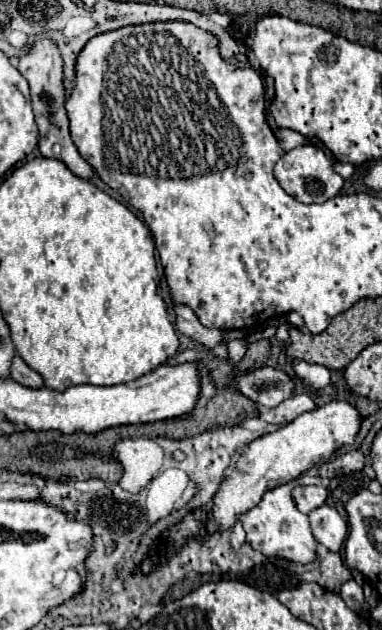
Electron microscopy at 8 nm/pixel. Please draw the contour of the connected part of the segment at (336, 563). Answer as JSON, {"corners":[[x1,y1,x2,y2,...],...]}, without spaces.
{"corners":[[328,553,326,559,320,561,320,579,318,583,330,591,340,591,340,587,352,579,352,573,350,569,344,565,340,553]]}

